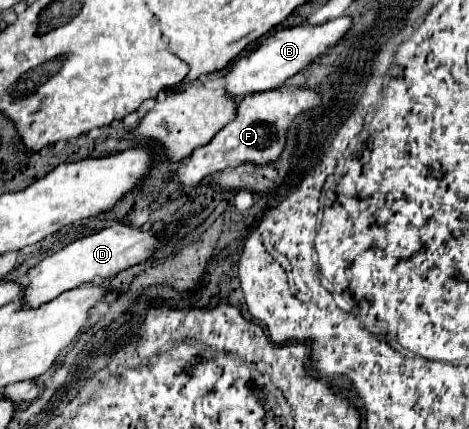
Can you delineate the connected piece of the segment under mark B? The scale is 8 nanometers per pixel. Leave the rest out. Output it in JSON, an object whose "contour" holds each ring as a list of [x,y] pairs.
{"contour":[[[339,16],[323,24],[299,24],[293,28],[277,30],[275,34],[267,36],[259,44],[259,48],[255,48],[249,56],[241,56],[231,64],[225,76],[227,92],[231,96],[243,98],[253,92],[263,92],[263,90],[283,86],[291,76],[295,76],[297,72],[307,68],[311,62],[321,58],[331,46],[339,44],[345,38],[345,34],[351,30],[351,24],[353,24],[351,16]]]}

